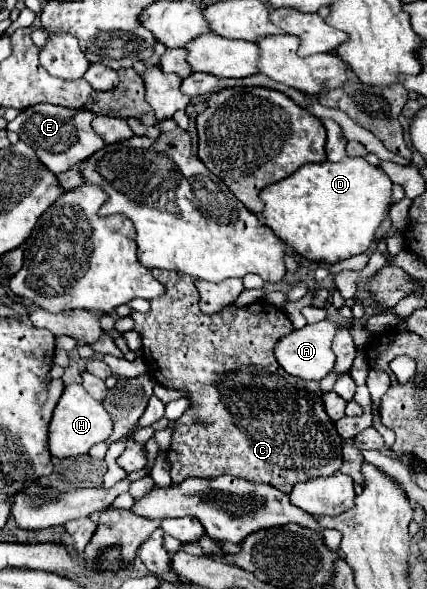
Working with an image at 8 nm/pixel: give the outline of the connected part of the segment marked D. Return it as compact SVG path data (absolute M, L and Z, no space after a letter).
M345 158L337 164L305 164L289 178L271 184L261 192L261 200L265 202L263 218L265 224L297 254L315 262L339 262L351 258L355 254L363 254L375 242L375 232L389 214L391 204L391 180L389 176L377 168L367 164L363 158Z

